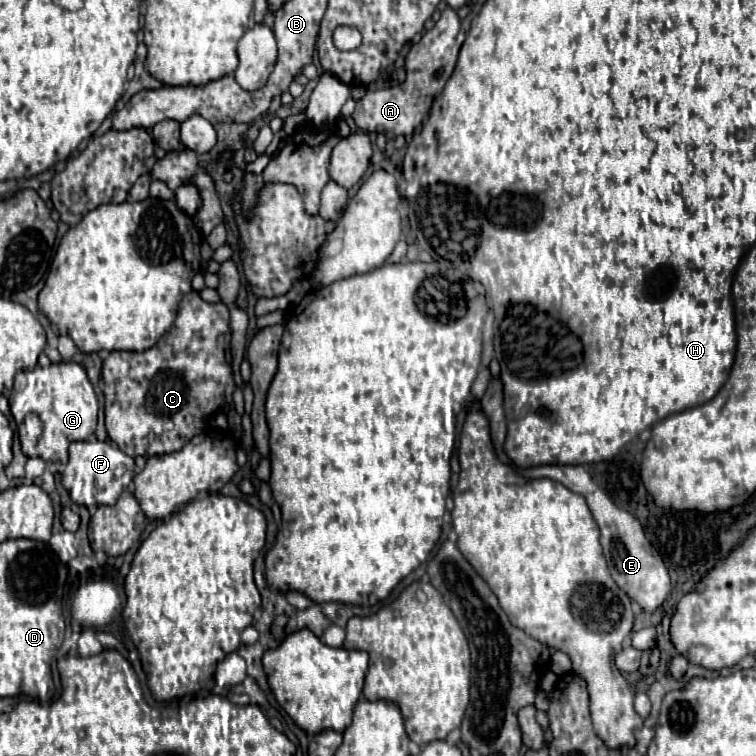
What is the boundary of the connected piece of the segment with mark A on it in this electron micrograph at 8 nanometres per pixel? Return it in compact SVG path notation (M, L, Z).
M445 9L439 21L423 33L423 39L409 49L405 57L405 71L407 79L395 87L383 91L367 91L353 111L353 121L365 133L385 133L387 139L395 139L397 135L411 135L415 129L421 127L421 121L429 109L429 103L435 95L439 95L453 73L457 53L455 41L461 31L461 19L453 9Z

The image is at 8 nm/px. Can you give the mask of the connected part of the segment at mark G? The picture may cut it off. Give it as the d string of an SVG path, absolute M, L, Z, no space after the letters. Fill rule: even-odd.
M51 363L49 367L37 365L31 371L17 373L9 407L17 423L21 451L27 457L65 463L69 443L89 439L97 427L97 395L85 369L77 363Z

